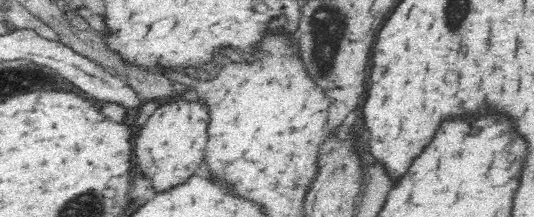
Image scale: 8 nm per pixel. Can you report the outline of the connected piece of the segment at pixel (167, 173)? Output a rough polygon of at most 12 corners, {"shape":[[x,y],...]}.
{"shape":[[180,93],[136,125],[152,195],[201,173],[206,106]]}

